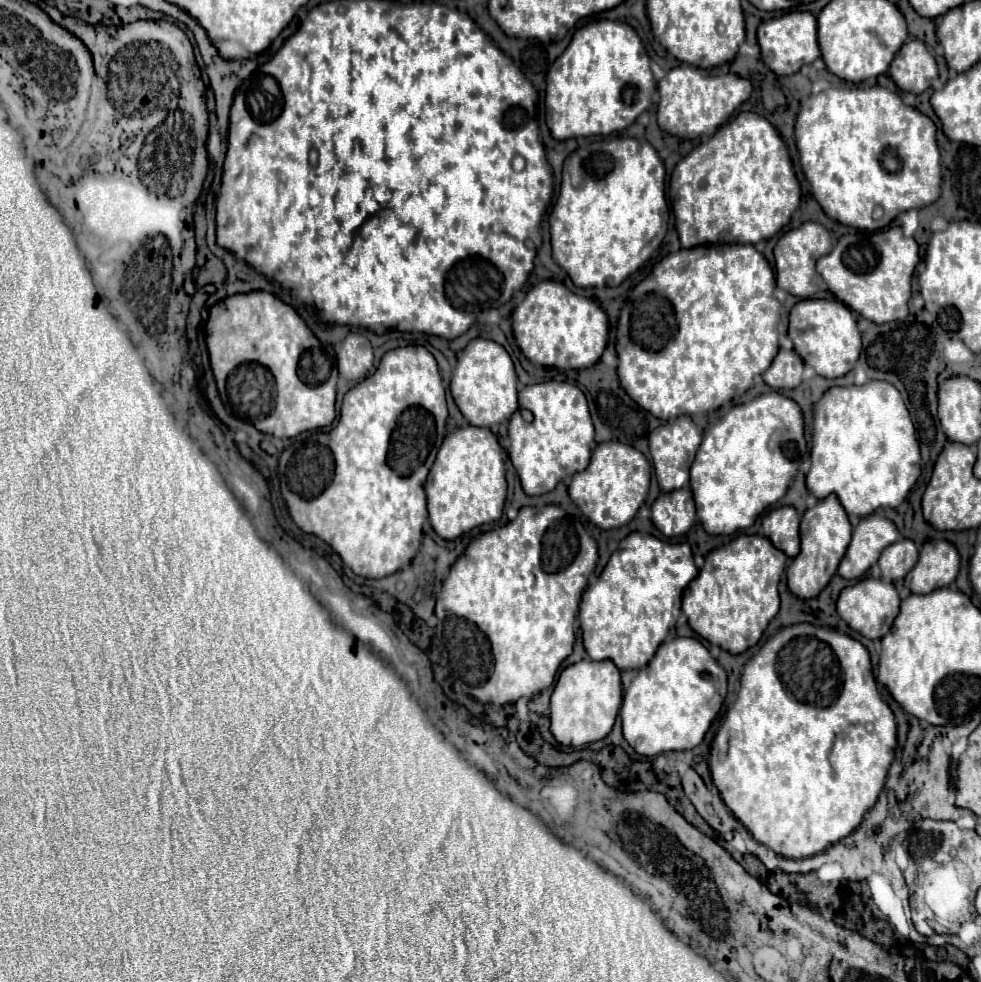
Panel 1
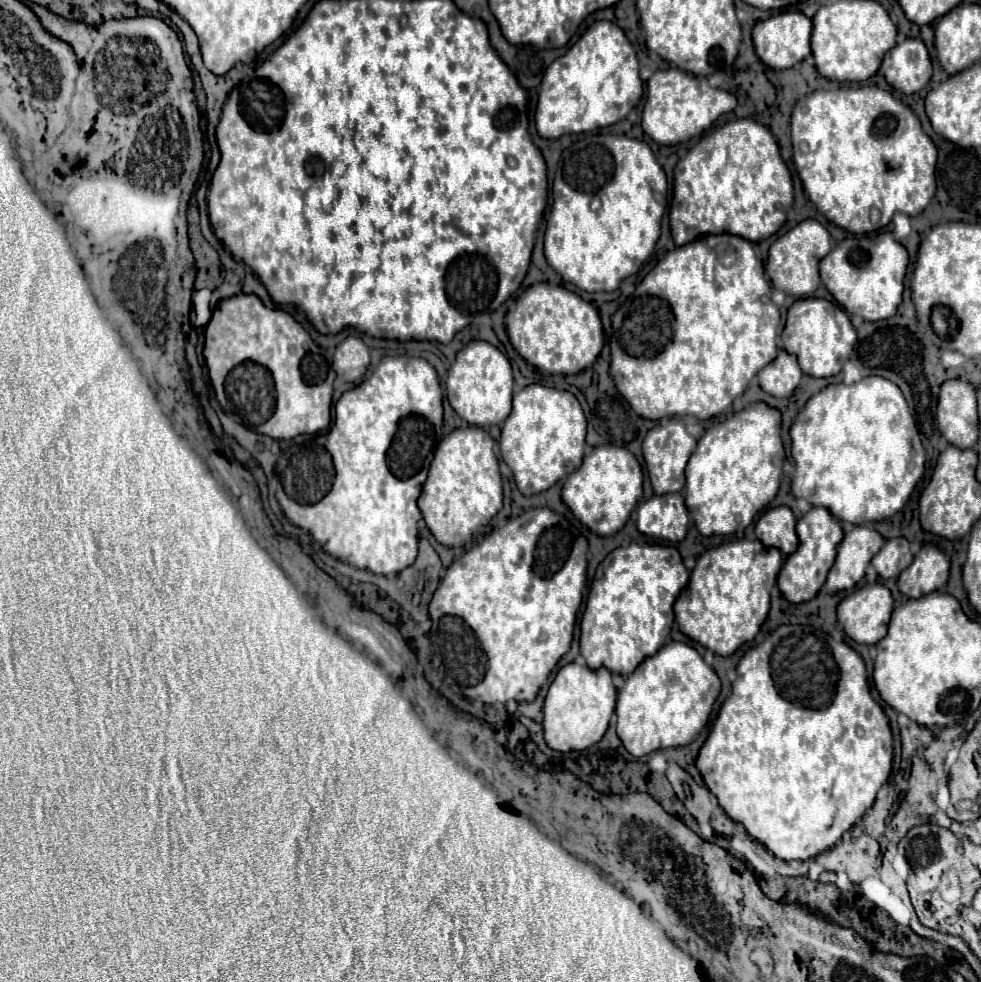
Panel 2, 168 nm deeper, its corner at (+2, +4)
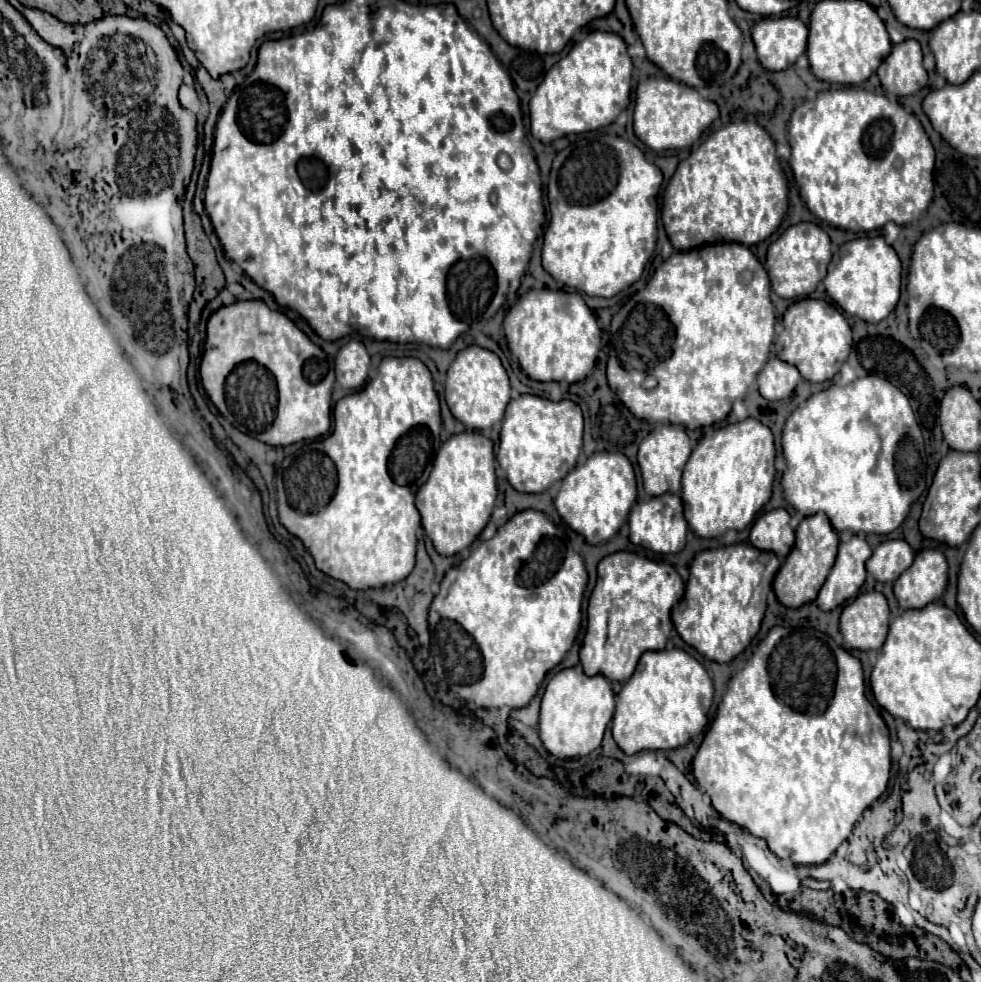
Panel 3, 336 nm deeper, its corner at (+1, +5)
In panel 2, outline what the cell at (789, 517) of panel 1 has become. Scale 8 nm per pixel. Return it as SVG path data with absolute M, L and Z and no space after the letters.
M787 506L767 510L755 524L755 536L761 540L763 546L773 546L781 550L783 556L789 556L799 544L793 512Z

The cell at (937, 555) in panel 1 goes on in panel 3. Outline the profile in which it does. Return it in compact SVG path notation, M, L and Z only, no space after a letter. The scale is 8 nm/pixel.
M924 549L894 583L894 595L904 609L920 609L936 601L948 583L948 563L942 551Z

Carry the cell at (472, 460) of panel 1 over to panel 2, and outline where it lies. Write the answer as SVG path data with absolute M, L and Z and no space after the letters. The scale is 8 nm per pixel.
M469 426L447 434L435 450L417 506L439 544L455 548L471 542L473 536L481 534L489 520L501 510L503 486L493 446L495 442L485 430Z

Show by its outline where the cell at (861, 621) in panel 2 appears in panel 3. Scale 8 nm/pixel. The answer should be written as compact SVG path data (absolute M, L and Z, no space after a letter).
M880 591L860 593L842 609L840 631L852 649L880 649L888 633L888 601Z

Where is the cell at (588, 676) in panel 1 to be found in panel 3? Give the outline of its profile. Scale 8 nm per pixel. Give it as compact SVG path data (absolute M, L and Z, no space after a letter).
M582 667L558 671L542 697L540 709L540 739L554 757L586 757L602 743L602 735L614 715L614 691L604 675L588 677Z

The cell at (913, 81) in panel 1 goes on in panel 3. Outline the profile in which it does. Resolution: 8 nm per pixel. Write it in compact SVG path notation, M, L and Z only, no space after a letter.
M906 39L892 47L892 53L878 67L878 77L888 93L906 97L928 83L928 73L922 67L922 49L916 39Z

